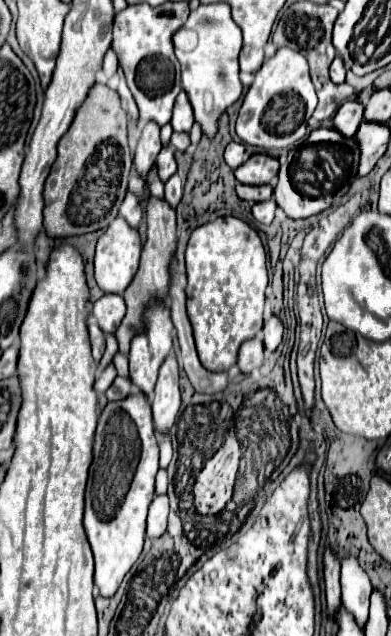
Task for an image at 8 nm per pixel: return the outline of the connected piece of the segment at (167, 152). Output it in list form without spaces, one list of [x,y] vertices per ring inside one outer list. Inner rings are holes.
[[[163,145],[161,153],[157,155],[157,169],[159,169],[159,177],[161,181],[165,183],[175,171],[177,171],[177,165],[175,165],[175,157],[173,157],[173,149],[169,145]]]

